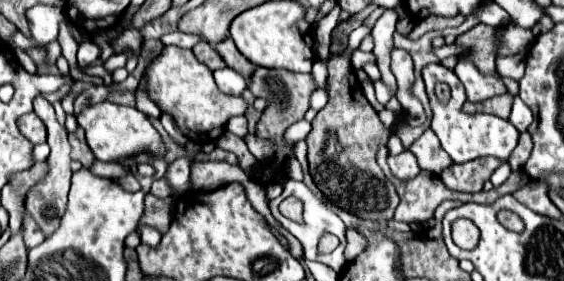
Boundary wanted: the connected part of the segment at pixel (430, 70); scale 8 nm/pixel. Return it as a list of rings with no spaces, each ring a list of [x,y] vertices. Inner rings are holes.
[[[426,65],[422,69],[422,77],[424,77],[424,83],[426,83],[426,91],[428,91],[428,97],[430,97],[430,105],[432,105],[432,131],[438,135],[444,151],[452,157],[454,163],[466,163],[466,161],[472,161],[472,159],[478,159],[478,157],[498,157],[498,159],[508,159],[510,153],[514,151],[516,143],[518,143],[518,131],[516,127],[506,121],[506,119],[500,119],[496,115],[488,115],[488,113],[464,113],[462,111],[462,105],[466,101],[466,93],[464,93],[464,85],[460,83],[460,79],[456,77],[454,71],[446,69],[444,65]],[[436,83],[446,83],[450,87],[450,99],[448,101],[440,101],[438,95],[434,93],[434,87]]]

